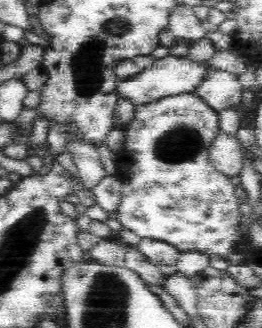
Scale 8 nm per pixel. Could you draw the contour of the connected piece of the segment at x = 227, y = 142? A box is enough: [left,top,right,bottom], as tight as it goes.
[208,132,244,176]

